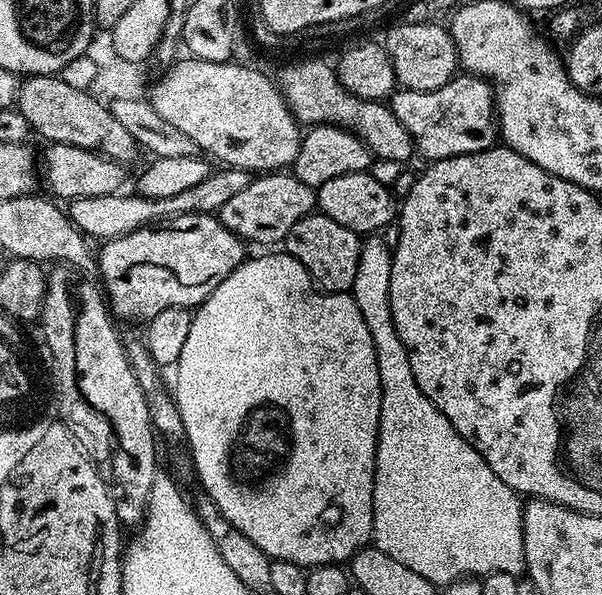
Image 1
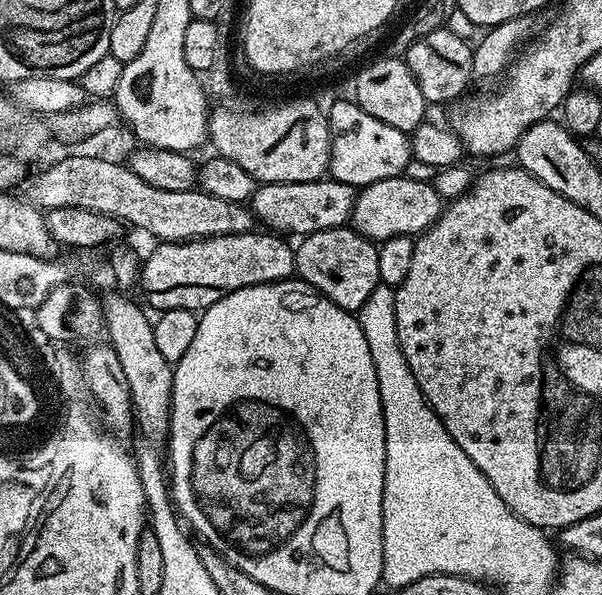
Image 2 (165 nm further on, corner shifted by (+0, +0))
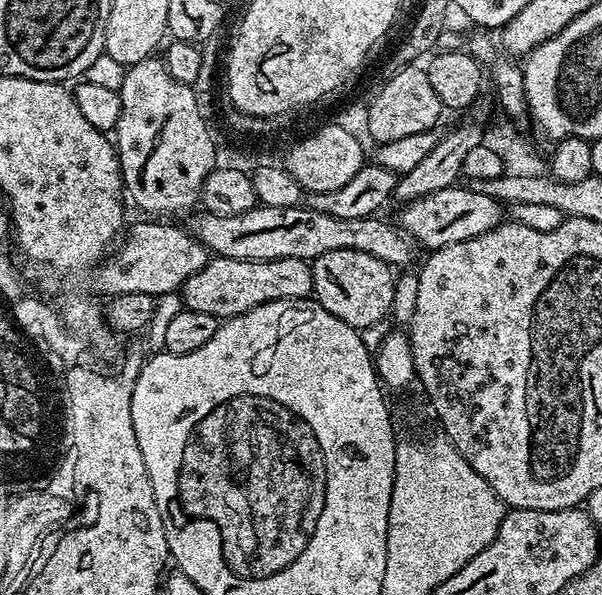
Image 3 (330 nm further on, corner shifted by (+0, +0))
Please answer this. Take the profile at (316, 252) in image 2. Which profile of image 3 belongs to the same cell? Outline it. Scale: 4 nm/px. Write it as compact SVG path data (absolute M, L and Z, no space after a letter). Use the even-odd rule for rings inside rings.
M330 250L330 254L322 254L317 260L311 261L311 266L314 298L326 310L330 310L334 318L342 318L342 322L351 328L363 330L371 324L381 323L391 313L396 276L393 269L374 258L374 254L362 254L362 250Z

